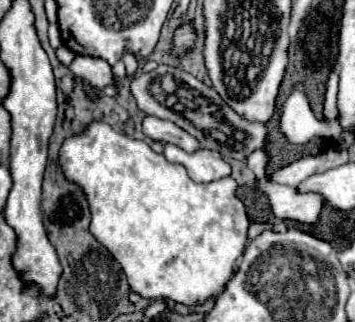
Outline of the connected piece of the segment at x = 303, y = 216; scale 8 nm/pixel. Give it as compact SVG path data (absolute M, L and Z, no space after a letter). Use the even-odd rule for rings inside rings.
M265 175L257 177L261 191L267 195L273 215L279 219L289 219L297 223L315 223L319 213L321 213L321 197L319 195L297 195L293 187L287 185L277 185L267 181Z

